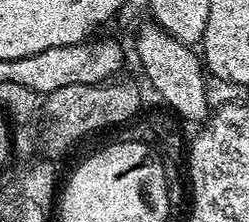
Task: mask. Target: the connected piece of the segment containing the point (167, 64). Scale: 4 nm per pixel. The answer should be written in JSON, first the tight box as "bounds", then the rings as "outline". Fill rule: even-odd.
{"bounds":[134,20,212,123],"outline":[[[146,20],[137,27],[138,39],[134,42],[134,50],[138,53],[138,62],[150,81],[150,86],[167,102],[169,109],[179,119],[187,118],[190,122],[205,123],[212,107],[206,99],[207,77],[204,78],[204,63],[199,51],[193,45],[186,45],[155,21]]]}

